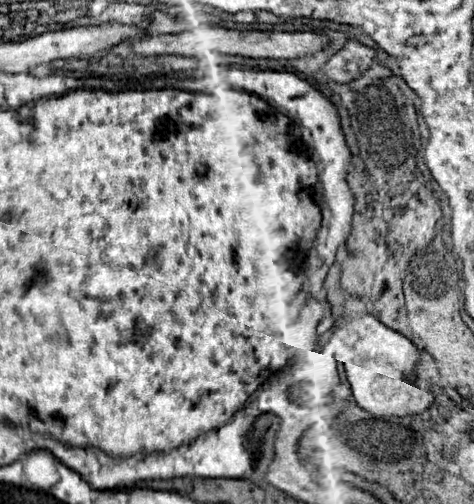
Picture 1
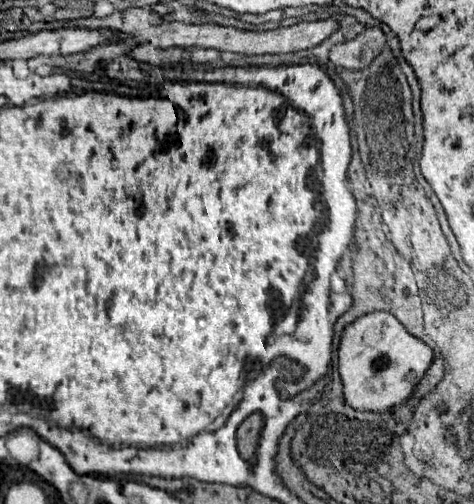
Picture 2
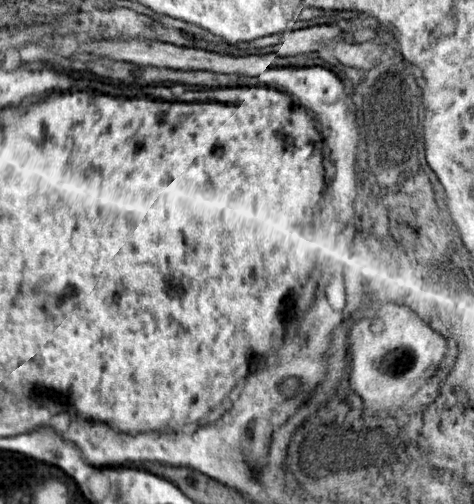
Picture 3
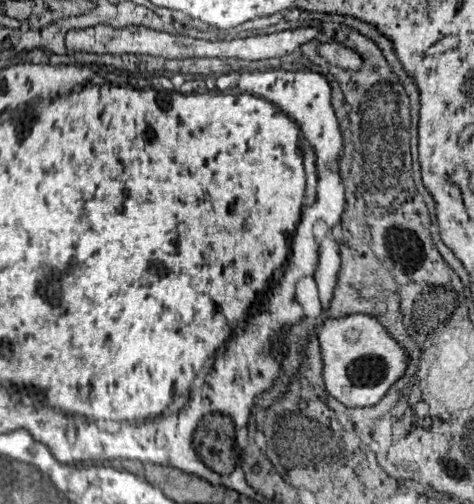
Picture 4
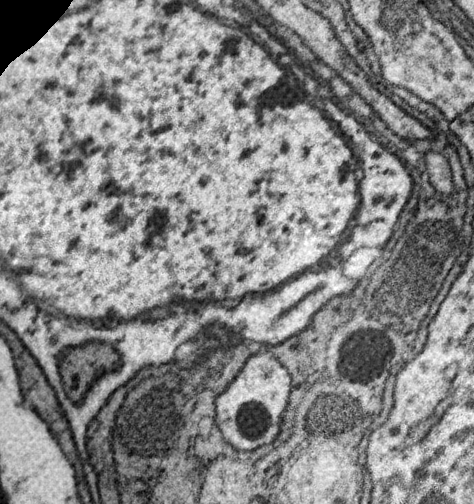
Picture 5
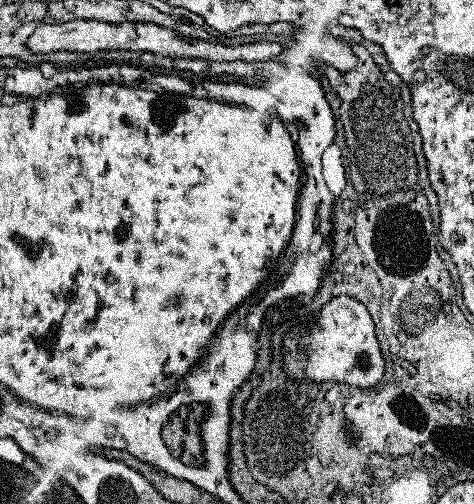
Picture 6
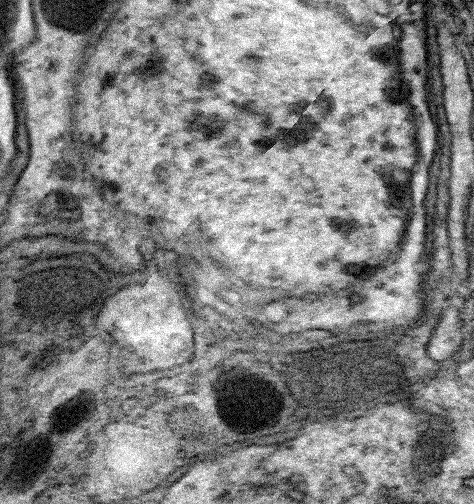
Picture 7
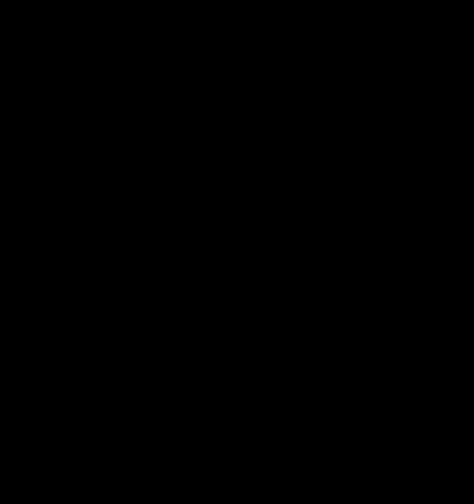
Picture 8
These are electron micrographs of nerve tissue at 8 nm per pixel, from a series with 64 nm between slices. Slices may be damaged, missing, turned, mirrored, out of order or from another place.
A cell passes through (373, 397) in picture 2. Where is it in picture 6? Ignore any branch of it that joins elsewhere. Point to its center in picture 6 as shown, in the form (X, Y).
(341, 344)

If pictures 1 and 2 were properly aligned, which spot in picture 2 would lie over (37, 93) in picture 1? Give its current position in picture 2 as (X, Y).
(39, 90)

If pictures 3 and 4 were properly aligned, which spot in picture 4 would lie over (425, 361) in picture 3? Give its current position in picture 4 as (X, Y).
(397, 373)

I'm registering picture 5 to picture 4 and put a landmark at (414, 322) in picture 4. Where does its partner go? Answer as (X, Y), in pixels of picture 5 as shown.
(318, 414)

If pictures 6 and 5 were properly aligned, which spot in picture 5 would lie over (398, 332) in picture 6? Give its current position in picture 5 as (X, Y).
(296, 416)

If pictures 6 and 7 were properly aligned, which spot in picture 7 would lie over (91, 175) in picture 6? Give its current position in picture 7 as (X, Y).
(332, 109)

